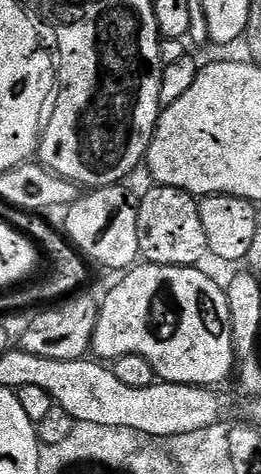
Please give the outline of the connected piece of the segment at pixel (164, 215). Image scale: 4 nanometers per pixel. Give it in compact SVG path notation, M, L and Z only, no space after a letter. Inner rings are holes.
M151 186L151 191L138 204L138 236L140 237L139 256L145 262L169 267L198 267L202 258L208 255L208 237L204 234L204 224L200 221L198 199L175 187Z

